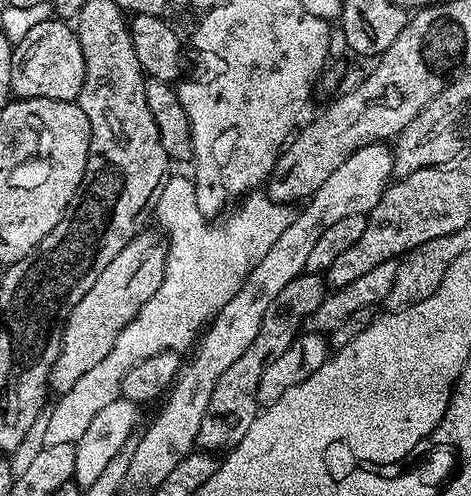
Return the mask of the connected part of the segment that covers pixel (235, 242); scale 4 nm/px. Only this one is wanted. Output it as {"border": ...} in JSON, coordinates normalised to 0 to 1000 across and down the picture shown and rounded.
{"border":[[[378,353],[346,367],[331,395],[331,433],[335,425],[333,456],[357,484],[348,567],[340,567],[335,589],[301,617],[297,631],[289,631],[255,679],[246,679],[238,712],[229,712],[204,744],[187,744],[144,792],[127,798],[123,815],[104,823],[102,867],[93,871],[98,897],[166,893],[204,833],[255,800],[259,762],[272,744],[331,712],[386,712],[393,700],[410,702],[431,661],[465,631],[478,629],[471,625],[488,609],[503,605],[522,552],[569,502],[577,502],[577,494],[586,494],[594,470],[620,454],[626,438],[609,411],[590,409],[563,389],[533,389],[505,415],[448,446],[425,429],[410,367],[397,355],[393,361]]]}

